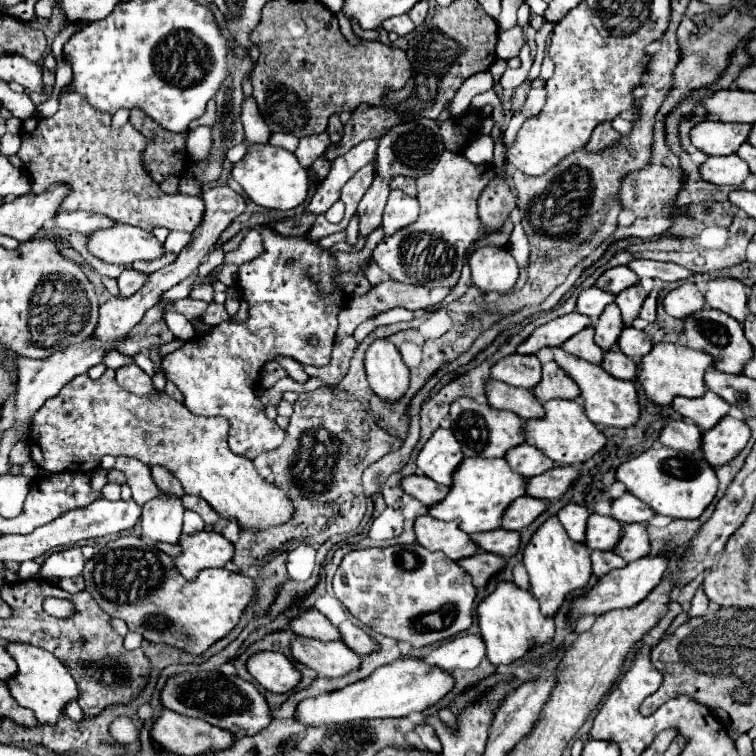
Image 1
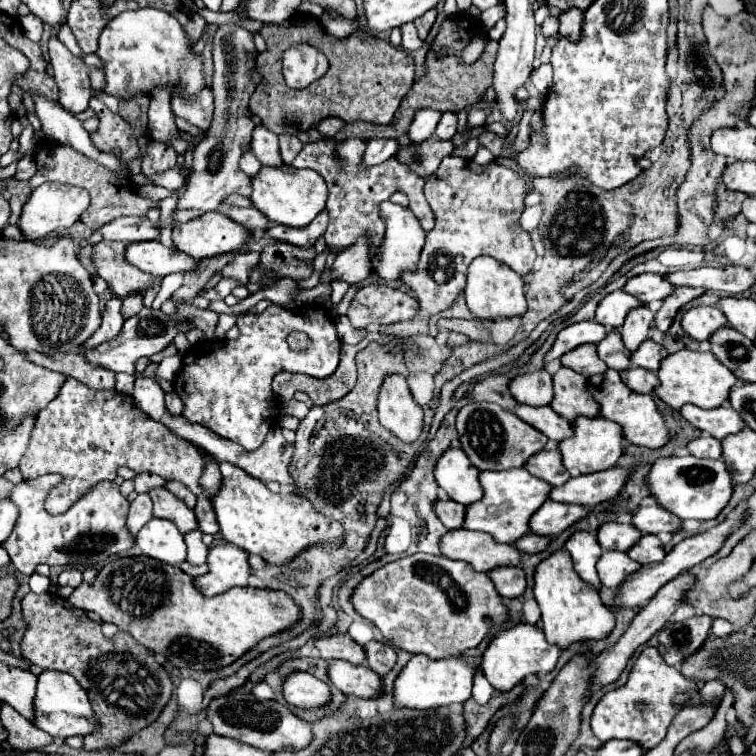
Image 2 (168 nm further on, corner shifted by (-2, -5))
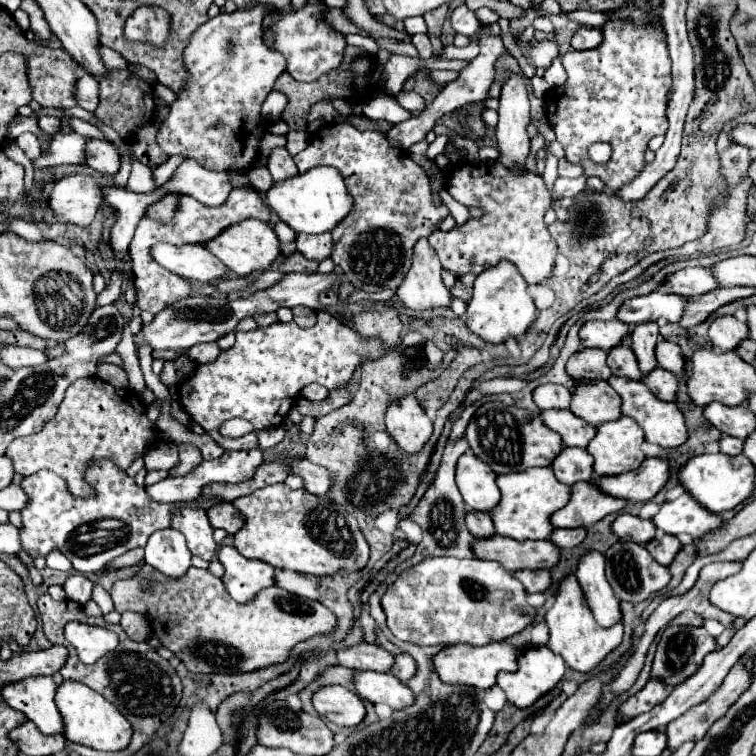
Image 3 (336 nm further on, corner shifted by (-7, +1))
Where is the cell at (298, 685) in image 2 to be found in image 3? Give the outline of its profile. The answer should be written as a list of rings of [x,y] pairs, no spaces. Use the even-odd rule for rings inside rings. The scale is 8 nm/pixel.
[[[341,685],[319,687],[313,693],[311,703],[321,717],[337,725],[353,727],[353,725],[359,725],[361,719],[365,717],[365,707],[359,695]]]

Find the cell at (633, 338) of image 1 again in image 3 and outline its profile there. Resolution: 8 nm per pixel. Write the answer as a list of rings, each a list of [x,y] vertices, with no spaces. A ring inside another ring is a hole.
[[[659,341],[657,347],[655,347],[655,359],[657,359],[657,365],[661,369],[667,369],[675,375],[683,373],[683,367],[685,367],[685,359],[683,359],[683,353],[679,349],[677,343],[671,343],[671,341]]]

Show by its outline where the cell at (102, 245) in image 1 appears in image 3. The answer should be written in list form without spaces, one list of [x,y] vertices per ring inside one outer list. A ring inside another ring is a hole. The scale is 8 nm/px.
[[[159,243],[151,249],[151,257],[171,273],[179,273],[187,279],[217,281],[227,267],[211,255],[203,245],[169,245]]]

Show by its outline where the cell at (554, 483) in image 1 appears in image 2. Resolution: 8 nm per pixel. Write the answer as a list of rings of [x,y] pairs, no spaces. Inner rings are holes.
[[[612,467],[598,475],[572,477],[562,487],[554,487],[554,491],[550,493],[550,499],[560,503],[576,503],[576,505],[594,507],[598,503],[616,499],[622,487],[626,485],[626,481],[630,479],[630,475],[632,475],[632,469]]]

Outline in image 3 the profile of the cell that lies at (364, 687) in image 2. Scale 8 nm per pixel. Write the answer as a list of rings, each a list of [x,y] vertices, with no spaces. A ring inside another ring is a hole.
[[[355,671],[353,675],[355,691],[361,699],[371,703],[385,703],[391,709],[403,709],[413,703],[413,693],[391,673],[373,673],[373,671]]]

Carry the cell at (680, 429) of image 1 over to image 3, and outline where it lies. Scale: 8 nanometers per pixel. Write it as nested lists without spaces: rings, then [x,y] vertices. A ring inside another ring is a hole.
[[[721,435],[719,443],[719,451],[725,455],[739,455],[743,449],[743,441],[737,437],[729,437],[729,435]]]

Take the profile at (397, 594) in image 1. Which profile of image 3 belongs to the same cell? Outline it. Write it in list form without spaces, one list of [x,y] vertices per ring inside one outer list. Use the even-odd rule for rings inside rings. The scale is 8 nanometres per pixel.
[[[429,557],[401,571],[381,597],[381,607],[387,615],[387,627],[391,633],[413,645],[487,645],[523,631],[537,615],[537,611],[525,601],[523,585],[497,561],[455,557]]]

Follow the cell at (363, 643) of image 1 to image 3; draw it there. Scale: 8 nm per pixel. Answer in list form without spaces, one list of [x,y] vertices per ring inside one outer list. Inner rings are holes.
[[[397,653],[395,655],[395,665],[391,667],[389,673],[395,675],[399,681],[407,683],[415,675],[415,661],[407,653]]]

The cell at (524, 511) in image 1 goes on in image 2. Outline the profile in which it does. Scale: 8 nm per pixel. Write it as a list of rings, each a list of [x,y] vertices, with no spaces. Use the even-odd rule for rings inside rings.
[[[546,501],[538,513],[530,519],[530,531],[538,535],[560,535],[570,525],[578,523],[590,513],[590,507],[568,505],[558,501]]]

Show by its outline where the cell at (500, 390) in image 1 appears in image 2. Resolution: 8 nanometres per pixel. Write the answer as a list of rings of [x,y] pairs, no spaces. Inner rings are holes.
[[[518,405],[514,409],[514,413],[526,421],[528,425],[536,427],[538,431],[542,431],[550,441],[554,441],[556,445],[568,437],[574,435],[572,423],[562,419],[554,409],[550,407],[526,407],[526,405]]]

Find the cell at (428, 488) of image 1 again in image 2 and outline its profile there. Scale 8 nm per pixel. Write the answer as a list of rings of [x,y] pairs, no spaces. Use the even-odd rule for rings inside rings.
[[[438,501],[438,517],[442,519],[442,523],[448,529],[460,529],[464,525],[464,515],[466,515],[466,507],[462,507],[460,503],[454,501]]]

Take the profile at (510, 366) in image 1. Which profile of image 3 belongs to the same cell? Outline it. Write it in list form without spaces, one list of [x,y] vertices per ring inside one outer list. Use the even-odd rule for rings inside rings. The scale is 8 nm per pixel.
[[[545,383],[533,391],[533,401],[539,409],[569,409],[571,393],[563,385]]]

